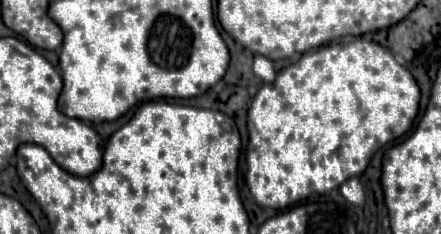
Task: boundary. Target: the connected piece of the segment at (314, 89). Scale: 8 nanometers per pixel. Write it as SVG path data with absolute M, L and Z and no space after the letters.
M368 40L346 46L324 46L304 54L296 64L278 72L272 84L262 84L248 108L246 184L260 206L284 210L310 194L324 194L367 168L376 146L407 134L418 114L420 88L414 76L394 56Z

